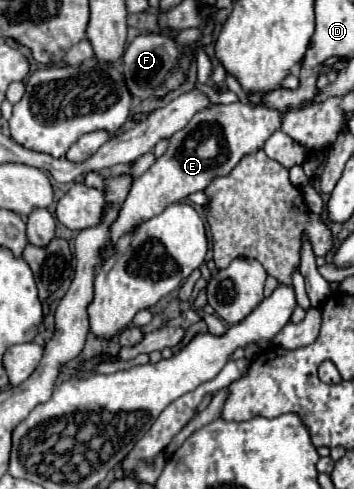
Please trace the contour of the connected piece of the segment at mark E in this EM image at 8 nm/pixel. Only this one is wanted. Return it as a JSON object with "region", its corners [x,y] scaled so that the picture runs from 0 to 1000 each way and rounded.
{"region":[[[681,209],[647,217],[596,217],[551,233],[551,241],[540,241],[540,249],[517,266],[494,270],[477,282],[472,311],[376,372],[347,421],[336,425],[336,446],[325,446],[325,462],[314,462],[314,503],[325,499],[325,487],[336,487],[336,479],[359,479],[359,470],[381,470],[393,454],[455,438],[460,421],[511,413],[534,397],[579,389],[602,364],[647,356],[681,323],[732,311],[749,286],[771,270],[782,270],[788,258],[788,229],[743,217],[709,221]]]}

